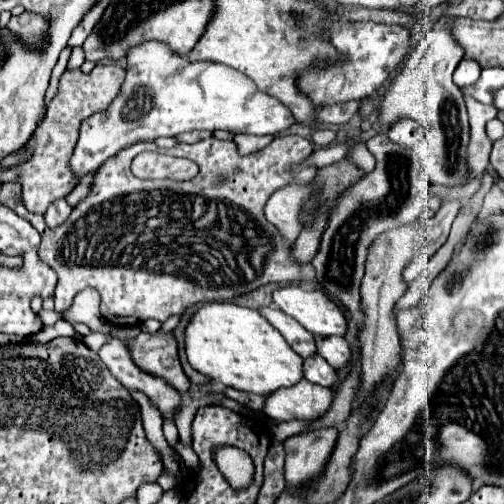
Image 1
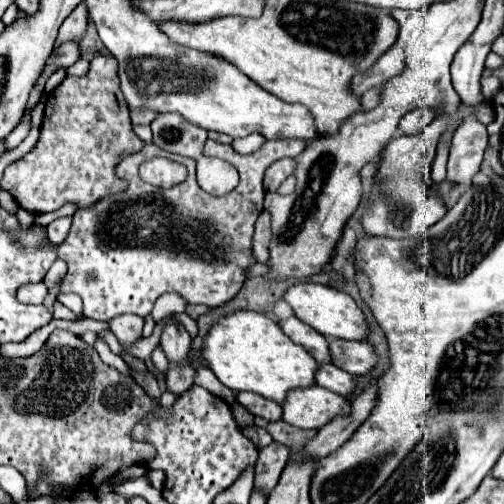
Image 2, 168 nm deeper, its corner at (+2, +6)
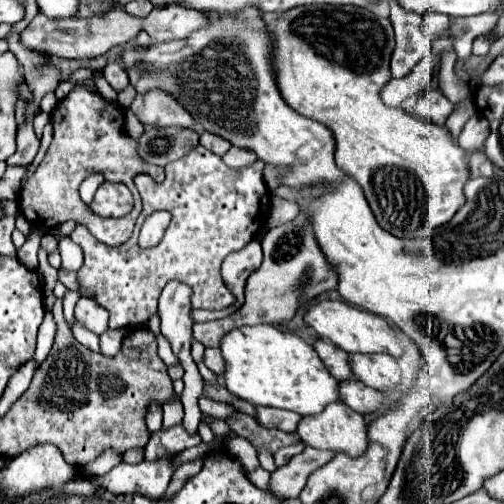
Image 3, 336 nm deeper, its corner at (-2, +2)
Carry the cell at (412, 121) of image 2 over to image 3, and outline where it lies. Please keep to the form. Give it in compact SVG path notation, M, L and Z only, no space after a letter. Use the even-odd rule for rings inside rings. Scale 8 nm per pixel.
M429 90L425 92L417 106L415 106L415 114L421 118L427 118L435 124L445 124L445 120L449 118L449 114L453 112L453 104L443 96L443 92L437 90Z

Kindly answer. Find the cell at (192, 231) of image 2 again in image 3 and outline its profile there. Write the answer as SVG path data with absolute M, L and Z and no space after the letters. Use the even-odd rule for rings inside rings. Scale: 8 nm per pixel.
M199 144L185 158L175 160L165 166L167 178L163 184L155 184L147 174L139 174L135 178L137 190L145 194L145 202L143 202L143 212L137 218L135 232L129 238L129 242L125 242L121 246L107 246L107 244L99 242L97 238L93 238L93 234L83 224L79 224L71 232L71 240L75 244L79 244L85 254L85 262L83 262L81 270L77 272L79 284L83 286L81 294L83 296L93 294L95 300L103 308L107 308L107 312L111 314L109 328L133 328L137 324L145 324L157 312L157 298L161 296L161 290L165 288L165 284L169 280L185 282L193 290L193 308L223 310L235 302L233 294L227 290L227 286L221 280L221 264L227 258L227 254L245 248L253 240L253 236L260 232L268 218L270 197L265 182L263 182L263 168L265 168L265 162L261 162L261 160L257 160L253 166L245 166L241 170L227 168L217 154L209 152L207 148L203 148ZM155 210L169 210L173 214L173 218L171 218L171 224L169 224L161 244L155 248L143 250L137 244L137 236L139 236L143 220Z

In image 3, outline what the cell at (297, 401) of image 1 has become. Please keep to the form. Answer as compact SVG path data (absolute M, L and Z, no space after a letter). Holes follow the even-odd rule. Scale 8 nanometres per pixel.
M333 402L329 404L321 414L313 414L313 416L305 416L297 428L297 434L301 438L301 442L305 446L317 448L317 450L331 450L331 452L343 452L351 458L361 456L367 450L367 424L365 418L351 410L347 404L343 402Z

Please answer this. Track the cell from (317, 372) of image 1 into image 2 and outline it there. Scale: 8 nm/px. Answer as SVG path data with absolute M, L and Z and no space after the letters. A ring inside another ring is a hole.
M331 362L329 364L319 364L317 372L315 372L315 382L331 392L337 392L341 396L349 396L355 388L355 382L353 382L353 376L347 374L345 370L333 366Z

